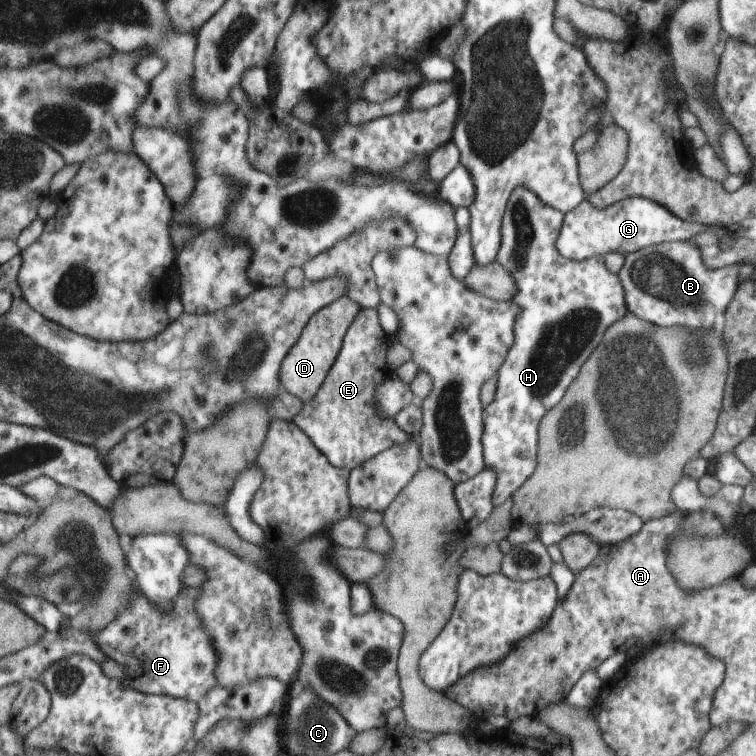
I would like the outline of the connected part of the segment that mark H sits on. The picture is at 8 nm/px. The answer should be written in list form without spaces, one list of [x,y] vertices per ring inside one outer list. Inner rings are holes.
[[[519,186],[511,193],[507,202],[506,215],[502,220],[502,244],[496,258],[516,281],[516,294],[511,299],[522,308],[515,321],[515,346],[507,354],[498,372],[494,400],[485,412],[486,432],[483,433],[484,468],[498,471],[494,504],[499,506],[518,490],[536,468],[538,448],[538,424],[555,408],[579,376],[582,364],[602,341],[604,332],[629,311],[627,294],[623,283],[608,270],[606,258],[595,256],[586,260],[564,258],[558,249],[559,234],[562,232],[566,215],[563,211],[548,206],[528,188]]]

